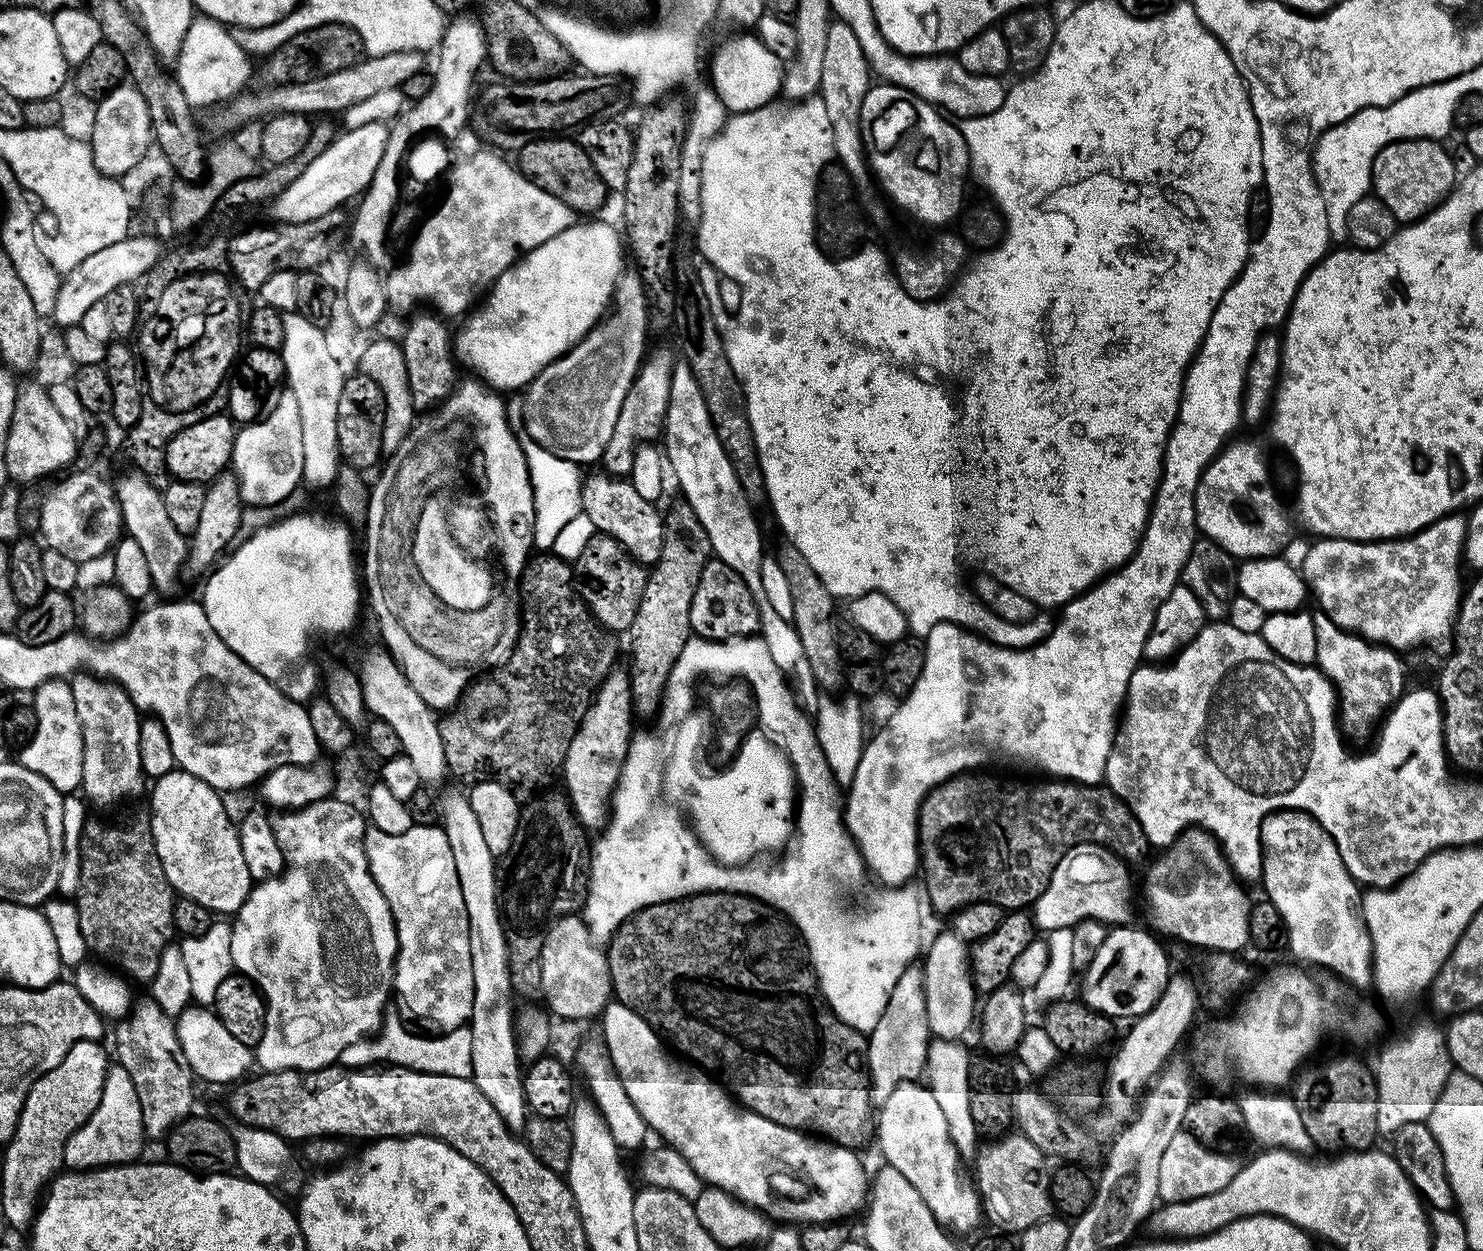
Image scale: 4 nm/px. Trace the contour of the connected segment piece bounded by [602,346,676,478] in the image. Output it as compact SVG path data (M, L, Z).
M658 346L645 355L631 388L623 399L622 408L614 426L614 440L608 440L608 444L604 447L602 464L608 467L605 469L611 475L622 478L622 470L631 473L630 458L635 456L630 456L630 450L634 453L634 450L639 450L640 447L655 441L661 435L665 411L668 409L670 378L675 361L675 353L673 355L666 346Z

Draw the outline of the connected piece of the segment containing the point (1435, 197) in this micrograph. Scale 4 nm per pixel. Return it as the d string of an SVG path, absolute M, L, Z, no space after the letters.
M1421 138L1418 140L1395 140L1394 143L1388 144L1376 155L1374 158L1374 166L1372 167L1372 186L1371 191L1374 195L1381 200L1386 206L1386 210L1390 210L1390 214L1394 214L1394 218L1397 222L1415 222L1422 216L1428 215L1437 204L1441 204L1444 197L1452 191L1454 185L1457 183L1458 177L1456 171L1454 170L1454 162L1452 161L1452 153L1446 147L1443 148L1443 143L1429 140L1427 138Z

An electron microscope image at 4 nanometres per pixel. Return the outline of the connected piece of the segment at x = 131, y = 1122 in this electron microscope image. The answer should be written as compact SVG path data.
M112 1066L108 1069L98 1110L94 1110L91 1118L68 1139L64 1147L64 1161L72 1170L104 1170L109 1166L127 1166L139 1157L136 1155L143 1150L144 1140L146 1141L146 1133L142 1106L135 1093L134 1082L124 1068Z

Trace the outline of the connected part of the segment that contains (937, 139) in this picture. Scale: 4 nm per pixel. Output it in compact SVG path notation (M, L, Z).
M876 82L869 87L860 111L860 133L873 173L882 172L885 180L903 185L914 170L932 174L952 156L952 147L958 144L958 132L943 120L945 117L921 96L896 84Z

